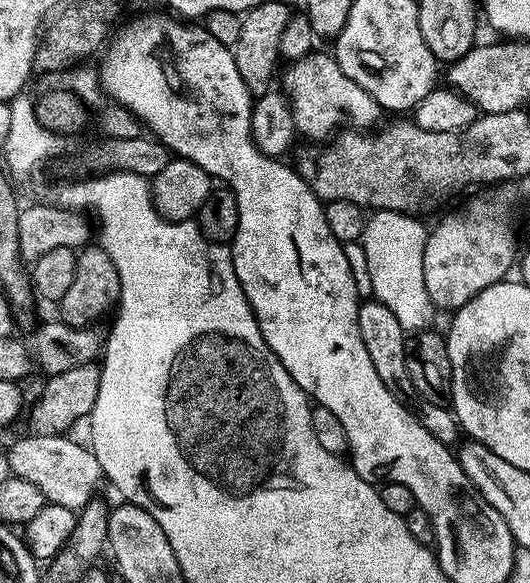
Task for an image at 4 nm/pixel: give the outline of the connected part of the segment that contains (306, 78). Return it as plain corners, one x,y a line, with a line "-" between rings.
311,53
302,59
293,60
287,66
290,68
286,72
283,70
280,75
281,90
290,100
295,132
299,136
307,135
310,141
326,141
333,131
370,129
381,124
384,119
382,106
367,91
360,89
360,85
356,85
356,81
352,81
344,69
340,69
333,54
318,54

